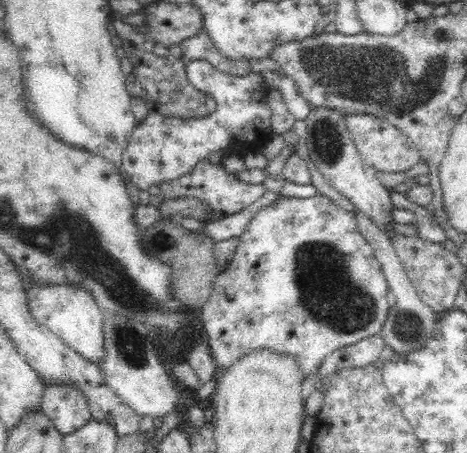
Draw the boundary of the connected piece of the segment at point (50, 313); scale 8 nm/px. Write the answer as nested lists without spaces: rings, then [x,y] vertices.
[[[33,282],[33,286],[27,293],[27,304],[35,320],[56,334],[69,348],[80,354],[81,358],[95,365],[103,362],[105,358],[104,314],[99,310],[88,290],[68,284],[41,286],[38,282]]]

